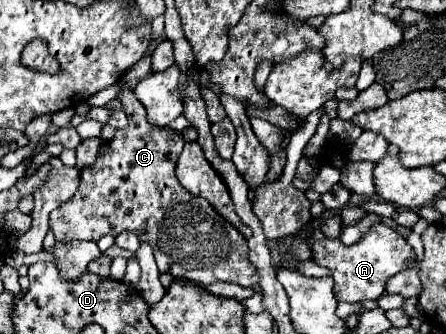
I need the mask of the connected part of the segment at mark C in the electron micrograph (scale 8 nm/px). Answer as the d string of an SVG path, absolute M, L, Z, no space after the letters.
M124 81L120 83L122 93L118 95L118 99L122 101L124 111L128 115L128 127L118 129L114 139L102 143L96 161L80 171L80 187L74 193L74 197L50 213L50 231L54 233L56 241L96 241L102 235L116 237L122 231L132 231L140 241L148 241L152 245L160 273L172 273L178 279L188 279L200 285L228 281L240 287L256 287L260 273L252 267L248 259L248 245L244 235L226 219L222 219L222 215L218 215L214 207L206 203L206 199L190 195L178 183L174 167L184 147L182 133L150 125L146 119L146 111L142 111L142 103L138 103L138 99Z

